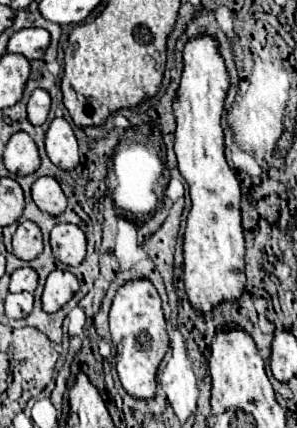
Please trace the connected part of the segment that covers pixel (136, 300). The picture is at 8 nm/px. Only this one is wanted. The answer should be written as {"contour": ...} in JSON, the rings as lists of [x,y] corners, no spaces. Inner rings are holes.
{"contour":[[[139,279],[125,283],[113,299],[109,321],[111,321],[111,337],[117,347],[115,367],[123,389],[135,399],[153,399],[157,367],[169,349],[169,337],[165,331],[161,299],[151,281]]]}

